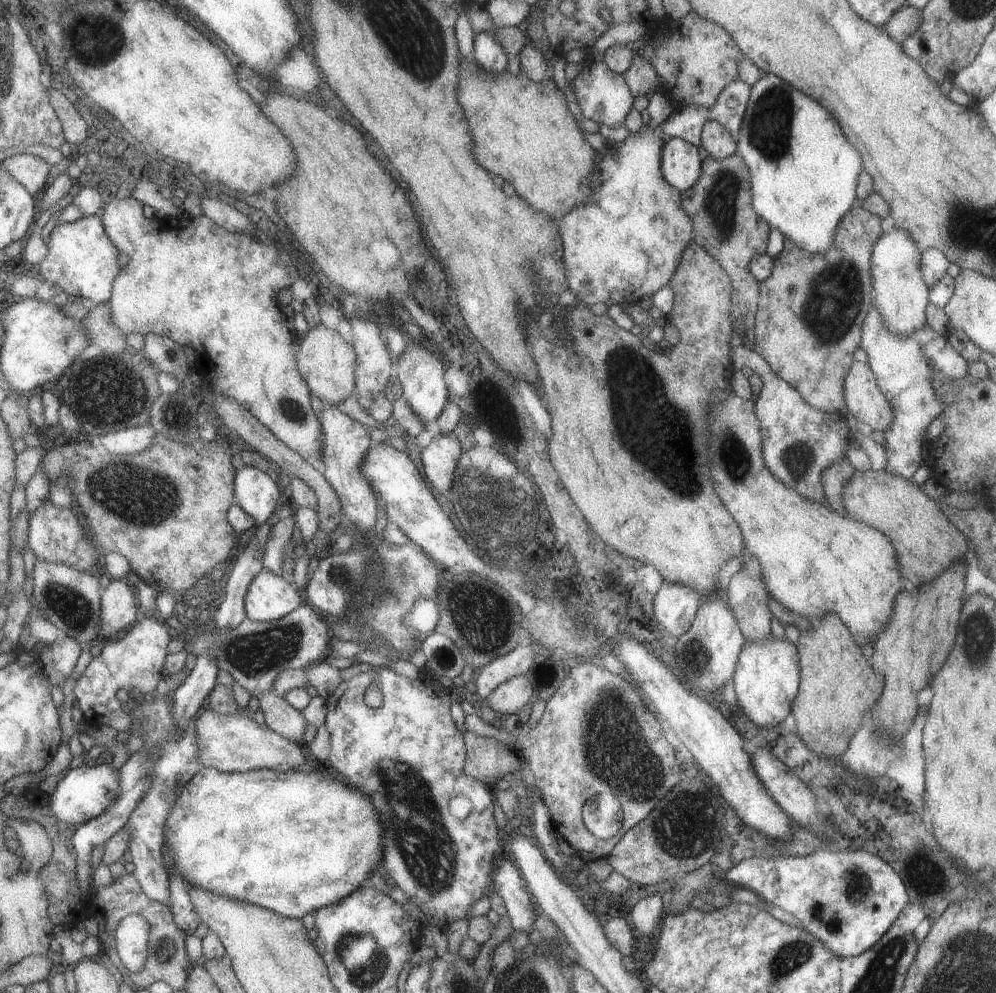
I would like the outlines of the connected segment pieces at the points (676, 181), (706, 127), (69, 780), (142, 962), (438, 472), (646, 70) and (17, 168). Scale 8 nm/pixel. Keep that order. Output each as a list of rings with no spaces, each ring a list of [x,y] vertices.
[[[671,137],[665,140],[660,152],[662,177],[679,192],[687,190],[700,175],[697,147],[685,139]]]
[[[705,121],[701,127],[699,144],[708,152],[708,156],[717,160],[724,159],[736,152],[736,142],[731,135],[717,121]]]
[[[101,762],[97,766],[75,763],[62,780],[57,783],[57,787],[51,796],[51,808],[60,819],[80,826],[107,812],[117,802],[120,794],[120,769],[115,770],[109,762]]]
[[[129,915],[121,921],[116,934],[118,955],[129,973],[146,967],[151,931],[151,923],[143,915]]]
[[[453,434],[432,437],[420,454],[425,480],[446,498],[451,492],[453,473],[460,456],[459,442]]]
[[[635,49],[632,63],[625,72],[622,72],[622,75],[633,98],[641,95],[649,98],[653,93],[660,90],[660,82],[654,68]]]
[[[21,153],[7,157],[1,164],[32,195],[36,194],[36,197],[40,197],[46,190],[45,184],[49,180],[49,172],[51,172],[53,166],[43,158],[31,153]]]

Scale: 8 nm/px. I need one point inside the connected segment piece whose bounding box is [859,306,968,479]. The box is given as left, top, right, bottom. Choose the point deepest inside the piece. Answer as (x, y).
(902, 368)

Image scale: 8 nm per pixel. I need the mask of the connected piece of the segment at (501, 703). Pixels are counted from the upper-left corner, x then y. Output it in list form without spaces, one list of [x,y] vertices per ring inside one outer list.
[[[513,677],[498,684],[484,700],[495,714],[507,717],[522,706],[531,703],[534,692],[531,683],[524,677]]]

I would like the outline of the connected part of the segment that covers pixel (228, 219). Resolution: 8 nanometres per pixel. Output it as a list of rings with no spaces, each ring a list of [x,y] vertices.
[[[203,194],[201,196],[200,205],[203,214],[212,218],[219,226],[224,226],[230,231],[257,232],[249,216],[241,214],[239,210],[221,200],[203,198]]]

